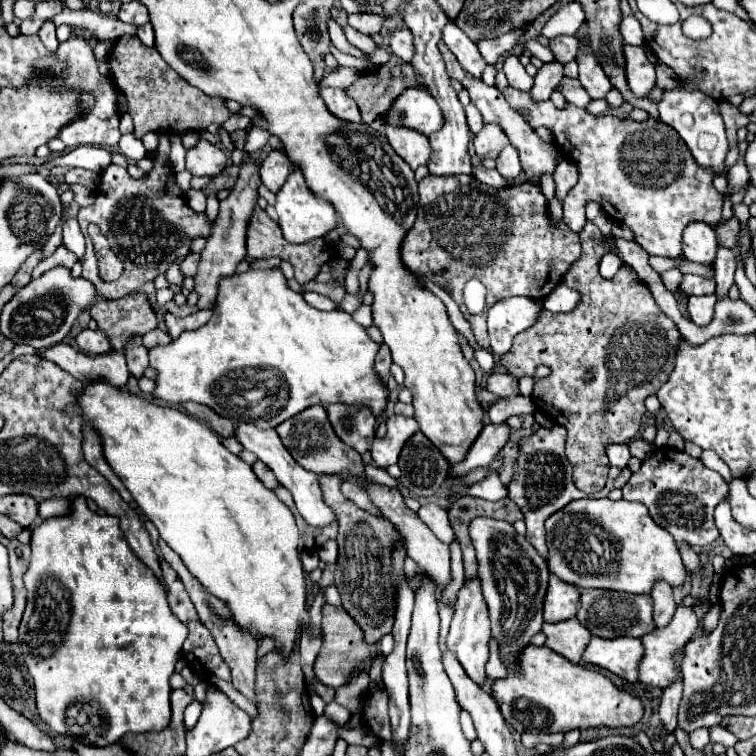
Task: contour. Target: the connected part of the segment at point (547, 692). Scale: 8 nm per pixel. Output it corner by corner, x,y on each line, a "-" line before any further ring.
528,646
520,654
516,672
508,670
508,678
494,680
492,696
496,698
504,720
520,734
524,732
562,732
586,728
624,728
640,722
644,708
640,698
620,690
598,670
572,664
564,656
542,646

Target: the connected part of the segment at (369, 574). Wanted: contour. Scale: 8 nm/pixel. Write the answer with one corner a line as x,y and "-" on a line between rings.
320,476
320,486
326,504
332,506
332,510
338,516
338,560
336,560
336,588
342,596
344,610
358,622
358,626
364,630
366,642
376,644
384,634
392,630
394,624
394,612
396,612
396,586
392,584
392,548
396,544
402,544
400,532
396,532
396,526
388,522
386,518
372,516
352,504
348,498
340,492
342,480
338,476

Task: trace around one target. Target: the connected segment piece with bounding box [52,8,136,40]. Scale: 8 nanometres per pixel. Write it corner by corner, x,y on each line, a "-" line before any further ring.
64,8
60,14
56,14
52,18
52,22
56,26
60,24
68,24
72,28
84,28
88,32
92,32
98,40
114,40
114,38
120,38
124,34
136,34
136,26
130,26
130,24
124,24
120,22
118,18
110,18
110,16
104,16
100,12
92,12
90,8
82,8
82,10
70,10
70,8

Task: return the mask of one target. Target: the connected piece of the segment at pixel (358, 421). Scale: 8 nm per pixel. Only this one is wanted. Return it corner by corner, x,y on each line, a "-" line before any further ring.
328,404
328,418
338,438
354,448
360,456
370,450
376,430
376,418
368,408
354,408
346,404

